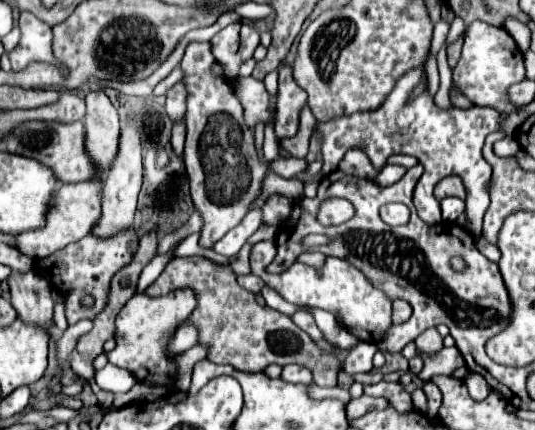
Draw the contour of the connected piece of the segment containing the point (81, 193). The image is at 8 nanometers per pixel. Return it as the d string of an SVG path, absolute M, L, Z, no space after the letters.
M83 181L83 183L65 183L59 187L55 205L49 211L47 225L37 231L27 231L17 235L19 251L31 259L43 259L45 255L51 255L53 251L59 251L61 247L67 247L73 241L83 239L87 233L91 233L93 225L101 217L101 195L103 195L103 181Z

